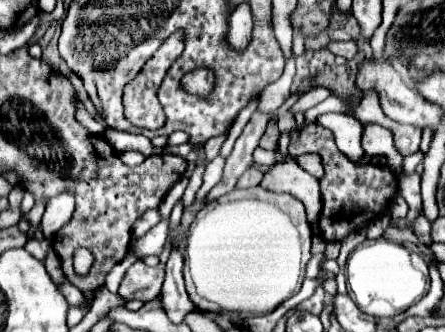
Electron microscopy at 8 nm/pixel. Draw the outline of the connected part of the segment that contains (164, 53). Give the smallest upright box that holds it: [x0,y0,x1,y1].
[123,30,185,130]

